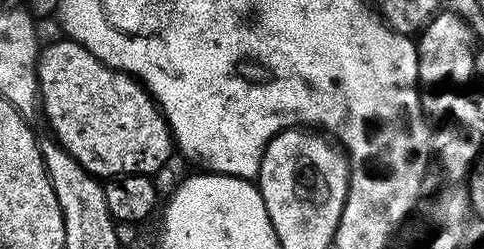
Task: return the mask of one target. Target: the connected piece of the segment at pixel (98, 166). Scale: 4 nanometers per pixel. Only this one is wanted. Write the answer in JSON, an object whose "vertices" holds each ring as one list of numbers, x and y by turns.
{"vertices":[[59,37,56,43,51,43,42,48,39,52,39,101,41,104,41,115,47,118,47,123,51,126,50,134,53,136,59,146,77,160,80,165,87,170,90,175,94,175,100,181,106,181,117,177,118,175,149,175,158,176,158,171,166,165,171,159,171,151,173,155,173,140,171,138,171,127,167,123,167,119,160,111,158,103,151,98,146,87,135,78,134,75,126,75,123,71,115,71,109,65,105,65,97,57,93,57,93,53,89,53,89,49,85,49,85,45,81,45,77,41,66,37]]}

